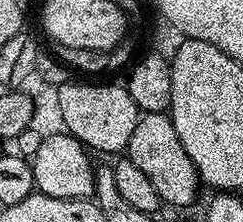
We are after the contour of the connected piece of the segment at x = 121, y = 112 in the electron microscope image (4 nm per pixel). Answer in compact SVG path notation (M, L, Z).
M70 82L57 88L55 100L59 103L62 127L76 136L92 153L119 152L126 149L133 126L141 115L137 102L129 98L129 90L119 84L76 84Z

